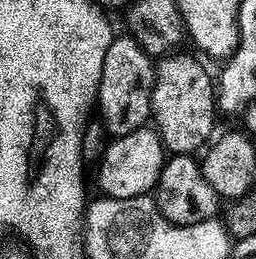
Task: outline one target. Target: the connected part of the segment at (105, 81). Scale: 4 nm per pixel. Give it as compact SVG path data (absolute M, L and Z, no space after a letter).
M129 33L119 34L104 53L104 69L100 73L100 85L96 94L100 105L100 119L111 136L127 135L139 131L151 122L150 90L154 87L155 60Z

